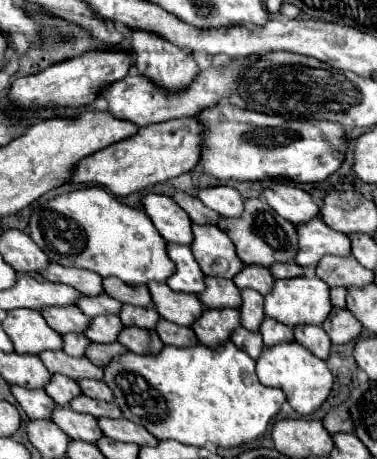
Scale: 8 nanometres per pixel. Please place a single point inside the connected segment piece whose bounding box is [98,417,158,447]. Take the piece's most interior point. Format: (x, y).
(126, 431)

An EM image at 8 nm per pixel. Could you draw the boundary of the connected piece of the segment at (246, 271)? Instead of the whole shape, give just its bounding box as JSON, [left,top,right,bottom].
[234,265,276,295]

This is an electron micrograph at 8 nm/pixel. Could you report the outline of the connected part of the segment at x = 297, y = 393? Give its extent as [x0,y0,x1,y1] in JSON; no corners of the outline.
[256,341,334,415]

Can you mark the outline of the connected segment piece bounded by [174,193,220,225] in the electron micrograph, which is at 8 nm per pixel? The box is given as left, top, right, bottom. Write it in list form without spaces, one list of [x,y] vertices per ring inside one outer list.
[[[176,193],[174,195],[174,201],[184,209],[184,211],[188,211],[190,213],[190,219],[194,221],[194,223],[202,223],[202,225],[218,225],[218,219],[220,219],[220,215],[216,213],[216,211],[212,211],[212,209],[208,209],[208,207],[204,207],[204,203],[198,199],[198,197],[192,197],[192,195],[188,195],[188,193]]]

